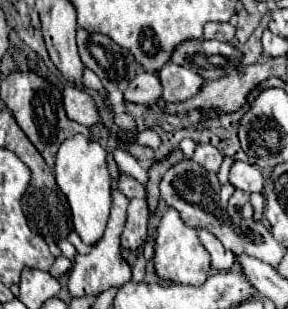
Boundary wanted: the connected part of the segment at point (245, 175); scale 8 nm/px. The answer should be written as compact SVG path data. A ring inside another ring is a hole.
M234 162L232 170L230 170L230 184L234 188L240 188L244 192L260 192L264 178L260 174L258 168L254 168L252 164L246 162Z

